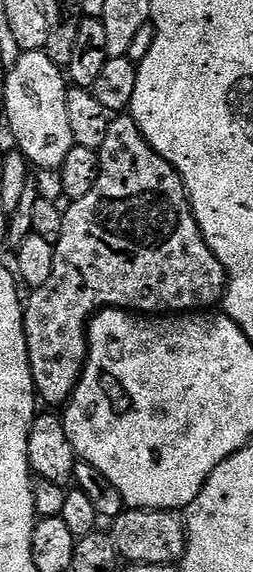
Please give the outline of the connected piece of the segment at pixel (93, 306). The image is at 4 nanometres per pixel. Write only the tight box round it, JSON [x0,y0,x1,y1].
[24,115,228,407]

